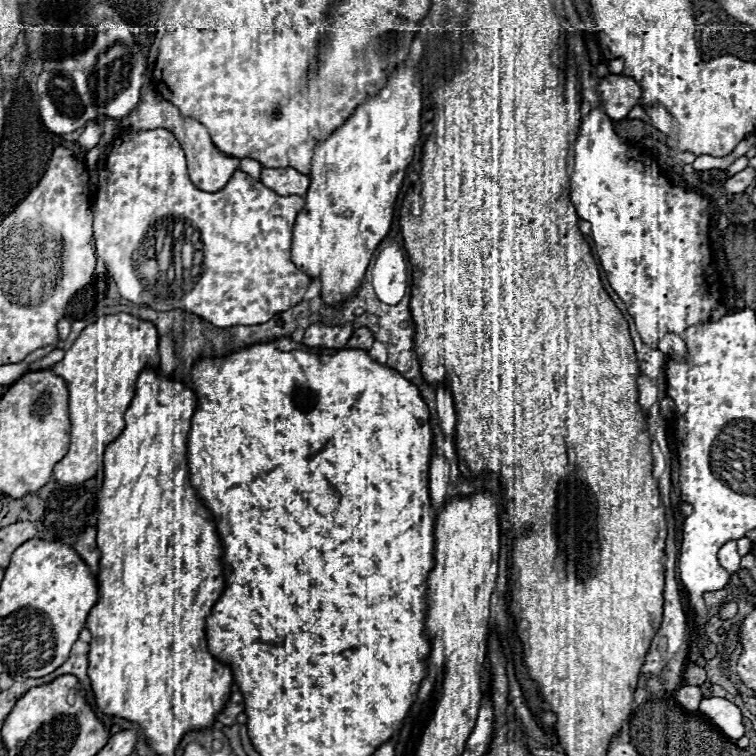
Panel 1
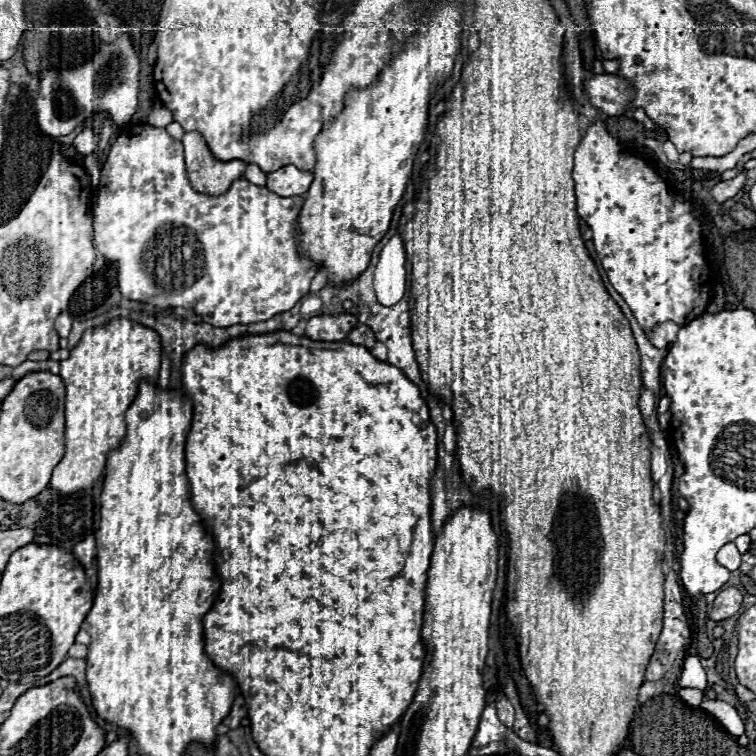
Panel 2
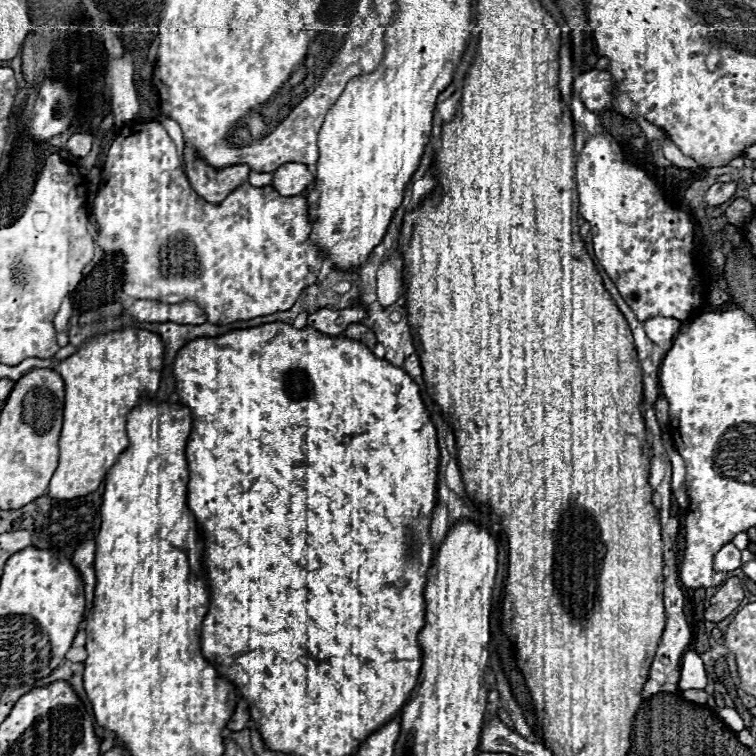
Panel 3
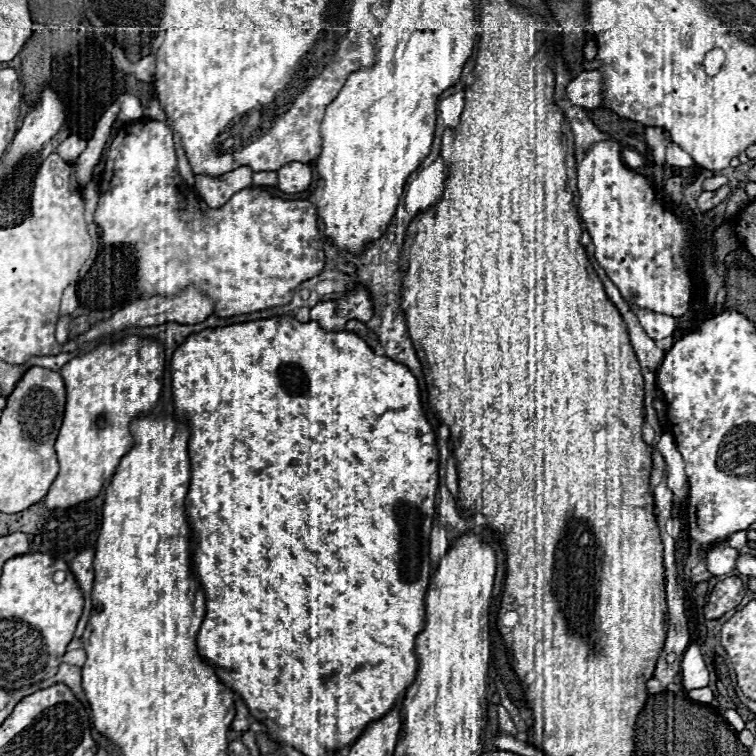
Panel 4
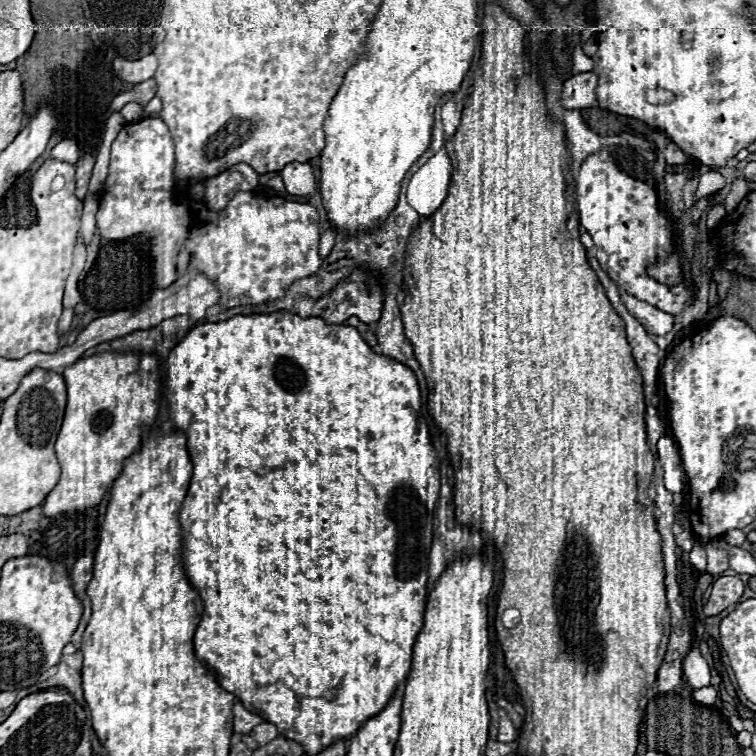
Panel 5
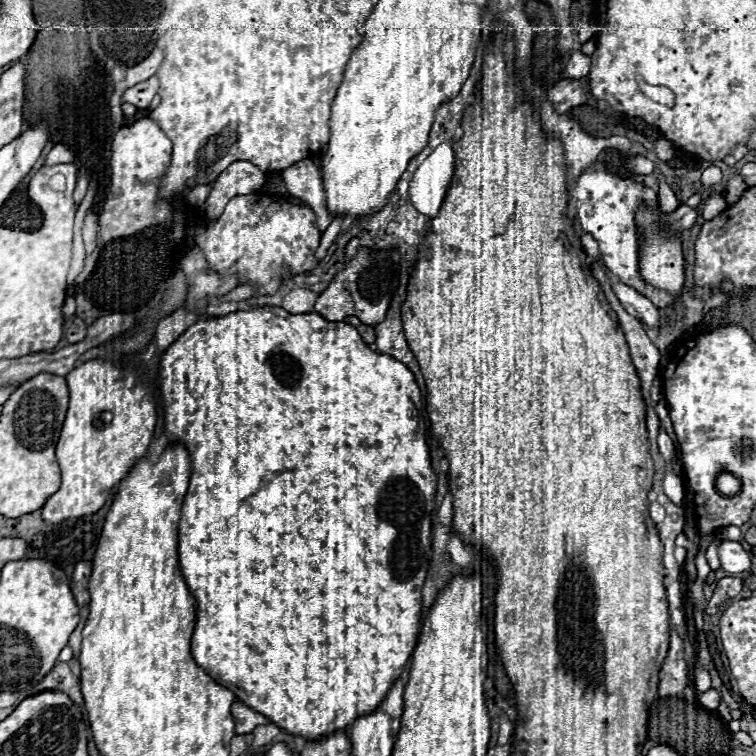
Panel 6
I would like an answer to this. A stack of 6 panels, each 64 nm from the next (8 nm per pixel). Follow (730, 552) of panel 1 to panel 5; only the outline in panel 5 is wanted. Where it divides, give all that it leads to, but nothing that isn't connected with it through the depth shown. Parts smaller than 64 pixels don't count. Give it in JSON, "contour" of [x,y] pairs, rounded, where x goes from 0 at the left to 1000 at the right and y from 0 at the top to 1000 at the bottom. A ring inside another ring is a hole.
{"contour":[[[944,712],[942,717],[934,720],[934,730],[937,730],[937,757],[939,759],[955,759],[960,754],[966,754],[963,746],[963,720],[958,717],[958,712]]]}

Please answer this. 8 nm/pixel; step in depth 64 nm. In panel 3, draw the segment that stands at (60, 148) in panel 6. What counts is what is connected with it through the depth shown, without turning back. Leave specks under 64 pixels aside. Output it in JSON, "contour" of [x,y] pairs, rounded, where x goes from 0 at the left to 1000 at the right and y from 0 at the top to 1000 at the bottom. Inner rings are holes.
{"contour":[[[98,177],[90,188],[87,188],[87,198],[98,206],[114,206],[122,198],[124,190],[124,180],[122,177]]]}

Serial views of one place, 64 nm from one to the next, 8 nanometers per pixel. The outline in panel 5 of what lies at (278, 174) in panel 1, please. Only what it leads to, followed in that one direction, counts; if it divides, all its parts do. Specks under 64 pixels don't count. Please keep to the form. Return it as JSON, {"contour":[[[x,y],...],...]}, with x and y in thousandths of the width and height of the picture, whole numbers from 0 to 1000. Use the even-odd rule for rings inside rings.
{"contour":[[[386,214],[370,225],[378,254],[392,259],[410,259],[421,265],[421,246],[415,222],[407,214]]]}

